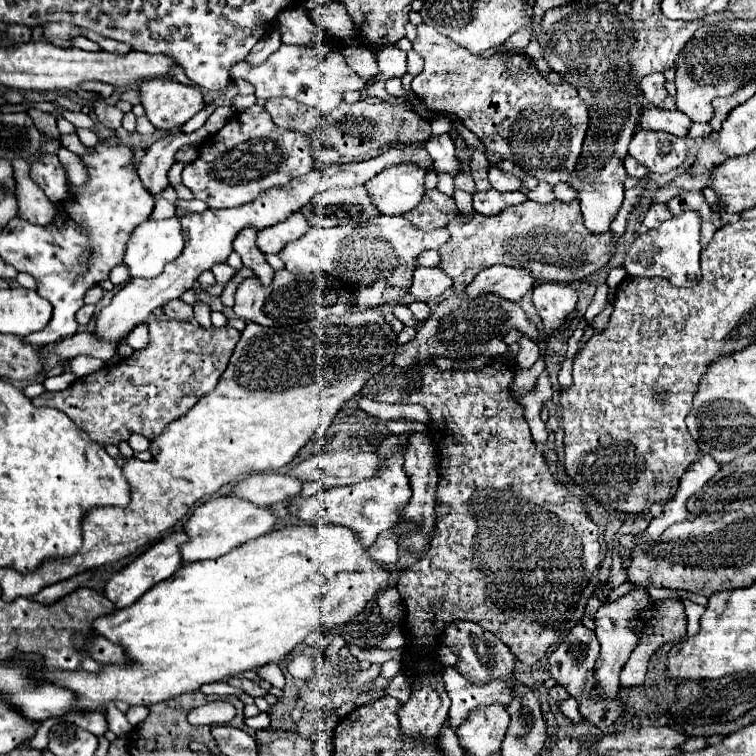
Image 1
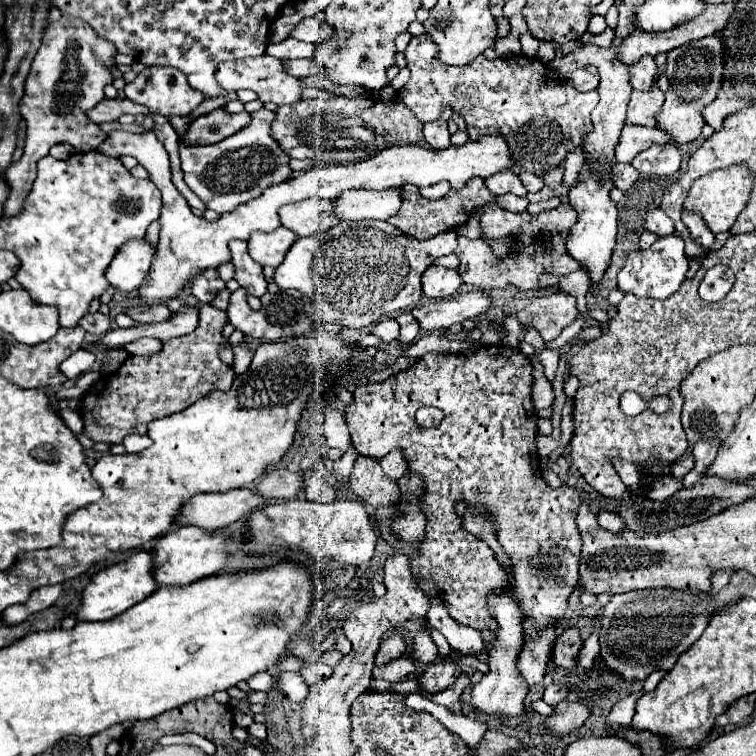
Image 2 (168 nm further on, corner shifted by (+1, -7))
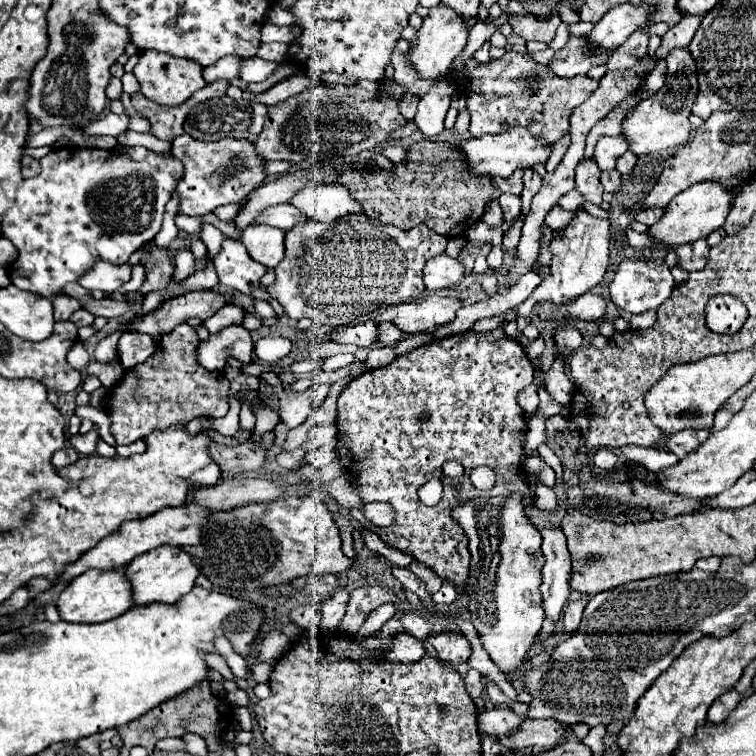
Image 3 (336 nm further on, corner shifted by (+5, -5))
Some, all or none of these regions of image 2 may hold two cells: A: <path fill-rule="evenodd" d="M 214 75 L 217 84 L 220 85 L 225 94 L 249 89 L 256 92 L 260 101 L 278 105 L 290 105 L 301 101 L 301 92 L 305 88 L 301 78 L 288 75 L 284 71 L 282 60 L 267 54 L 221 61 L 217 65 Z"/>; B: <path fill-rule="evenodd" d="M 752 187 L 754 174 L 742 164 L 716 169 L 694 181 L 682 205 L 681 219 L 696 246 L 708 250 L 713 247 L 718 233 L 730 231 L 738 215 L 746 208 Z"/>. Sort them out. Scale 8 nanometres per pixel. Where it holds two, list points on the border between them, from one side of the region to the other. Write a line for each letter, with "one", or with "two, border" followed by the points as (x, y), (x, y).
A: one
B: two, border (681, 212), (694, 212), (716, 234)

